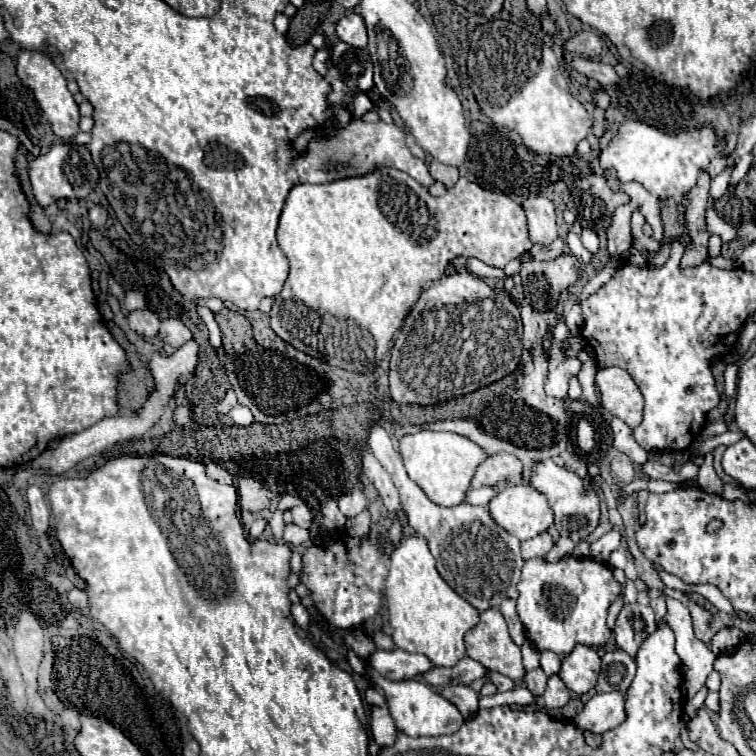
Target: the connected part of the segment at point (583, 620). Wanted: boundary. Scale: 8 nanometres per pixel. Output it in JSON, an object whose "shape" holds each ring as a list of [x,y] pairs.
{"shape":[[[544,557],[530,559],[522,569],[518,591],[520,621],[528,639],[540,651],[550,649],[558,655],[568,655],[578,643],[598,647],[608,641],[610,629],[606,627],[606,615],[610,603],[620,593],[620,585],[606,563],[576,557],[562,557],[556,563],[548,563]]]}

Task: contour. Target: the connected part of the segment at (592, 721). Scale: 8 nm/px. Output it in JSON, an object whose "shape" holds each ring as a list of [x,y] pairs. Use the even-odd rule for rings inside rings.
{"shape":[[[618,691],[596,693],[572,719],[580,731],[606,733],[624,721],[624,695]]]}

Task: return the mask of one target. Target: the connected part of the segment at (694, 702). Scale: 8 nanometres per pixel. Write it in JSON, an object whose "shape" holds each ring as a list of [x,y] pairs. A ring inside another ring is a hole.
{"shape":[[[702,687],[702,689],[694,695],[694,697],[690,697],[690,699],[686,701],[686,711],[688,711],[688,717],[696,717],[698,709],[704,705],[706,695],[708,695],[708,691],[706,691],[706,687]]]}

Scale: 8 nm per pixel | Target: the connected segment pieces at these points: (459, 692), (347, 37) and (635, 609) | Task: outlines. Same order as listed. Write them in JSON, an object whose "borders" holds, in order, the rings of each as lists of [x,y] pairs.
{"borders":[[[[448,685],[442,689],[442,695],[458,707],[464,719],[470,719],[478,713],[478,699],[480,695],[470,685]]],[[[348,13],[336,23],[336,33],[340,41],[350,43],[352,47],[366,47],[368,35],[366,35],[366,25],[362,15],[358,13]]],[[[626,603],[618,613],[614,625],[614,637],[620,649],[624,649],[630,657],[636,655],[642,639],[656,629],[654,611],[642,603]]]]}

